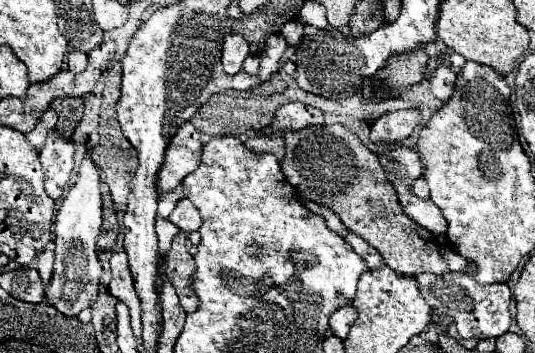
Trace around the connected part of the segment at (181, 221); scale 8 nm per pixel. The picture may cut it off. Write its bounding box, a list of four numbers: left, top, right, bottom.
[169,198,201,232]

